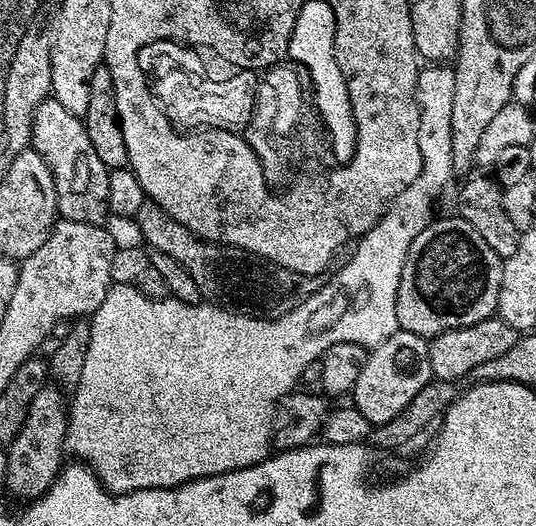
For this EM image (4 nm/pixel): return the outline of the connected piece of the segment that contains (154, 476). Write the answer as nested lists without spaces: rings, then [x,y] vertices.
[[[423,65],[420,66],[419,76],[415,92],[417,93],[417,105],[421,113],[421,129],[417,129],[417,145],[421,145],[421,173],[409,189],[402,193],[387,206],[383,216],[374,223],[363,235],[360,235],[354,244],[355,252],[347,259],[347,264],[336,273],[332,279],[328,278],[321,290],[314,295],[308,295],[302,303],[285,313],[280,319],[260,319],[244,315],[238,310],[226,311],[223,307],[214,307],[214,302],[200,301],[194,304],[185,304],[181,300],[172,297],[162,299],[149,299],[145,293],[133,289],[129,285],[116,283],[105,293],[105,301],[90,316],[91,336],[89,337],[89,353],[85,353],[85,369],[81,369],[81,381],[75,388],[69,399],[69,414],[67,417],[67,436],[63,442],[66,454],[74,457],[78,462],[86,463],[100,483],[107,488],[112,495],[128,495],[134,491],[145,489],[165,489],[166,487],[180,487],[182,483],[188,483],[201,477],[213,477],[224,475],[230,471],[240,471],[246,467],[257,465],[273,451],[273,424],[277,419],[277,408],[282,399],[289,392],[296,390],[297,384],[303,378],[305,365],[314,359],[322,359],[325,349],[329,345],[337,345],[341,341],[353,341],[365,348],[373,348],[381,345],[385,337],[389,337],[395,331],[400,330],[397,321],[397,289],[401,281],[401,269],[405,269],[405,257],[409,253],[409,245],[431,224],[435,202],[439,194],[447,187],[447,182],[453,179],[453,81],[455,72],[447,65]]]

